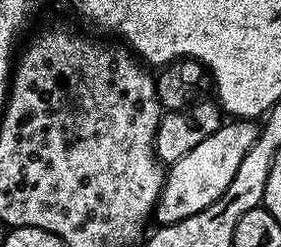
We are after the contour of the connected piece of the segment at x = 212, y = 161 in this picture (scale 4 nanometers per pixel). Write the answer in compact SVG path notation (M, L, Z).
M250 119L227 121L217 129L217 133L213 133L213 137L205 137L197 149L189 149L185 157L170 164L165 171L159 203L155 206L154 222L157 221L159 225L176 223L213 205L213 201L217 201L217 197L229 189L229 181L233 181L241 166L241 157L249 153L258 136L259 127Z

